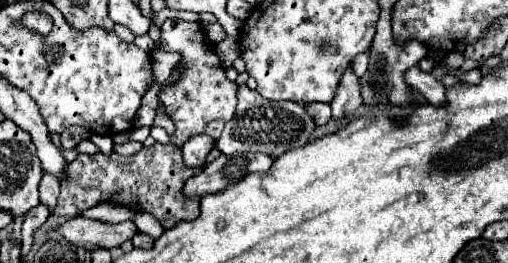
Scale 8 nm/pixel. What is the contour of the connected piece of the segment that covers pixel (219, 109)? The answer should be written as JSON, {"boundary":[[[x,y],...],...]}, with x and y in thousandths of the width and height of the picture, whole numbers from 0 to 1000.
{"boundary":[[[327,72],[315,125],[319,194],[358,202],[358,293],[335,331],[319,331],[315,384],[327,407],[331,445],[343,460],[346,498],[335,513],[335,536],[346,559],[358,559],[374,521],[406,506],[417,529],[429,529],[441,475],[461,445],[465,414],[465,338],[469,323],[449,308],[433,224],[421,202],[421,171],[406,148],[394,87],[366,87],[358,72]]]}

